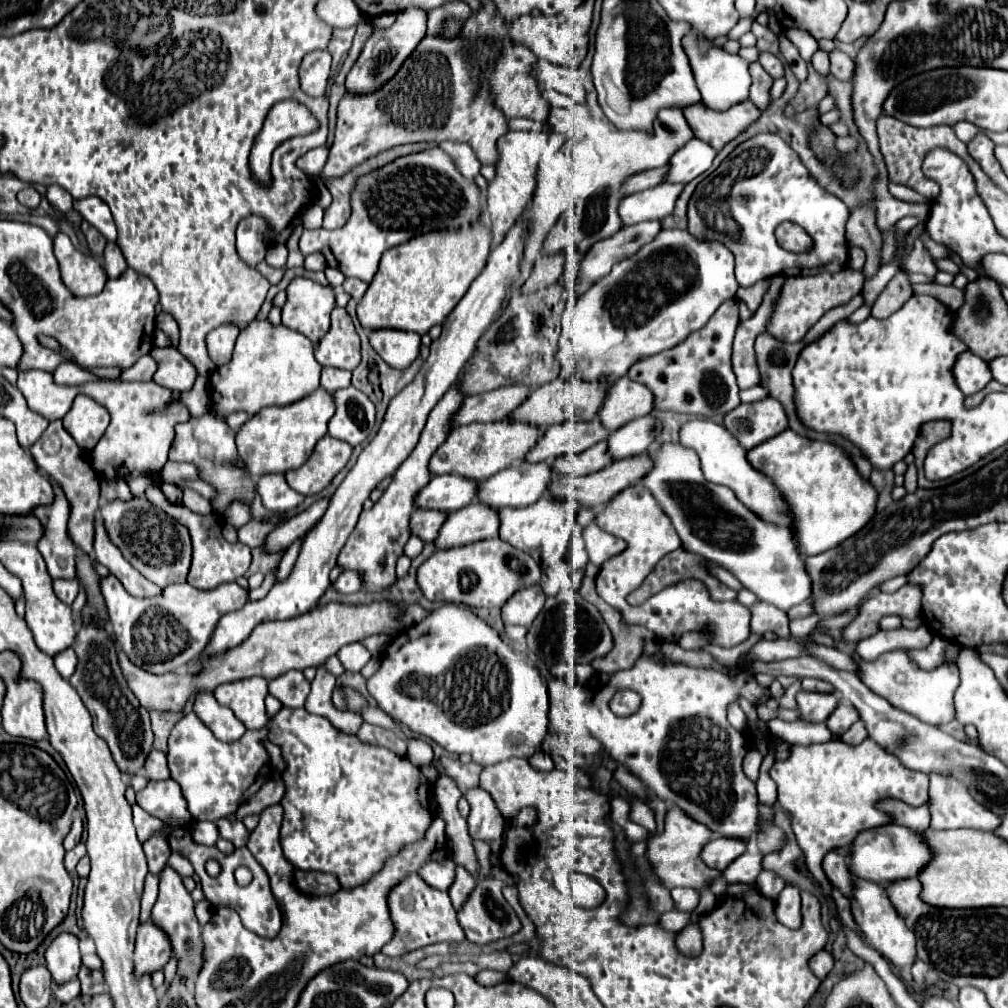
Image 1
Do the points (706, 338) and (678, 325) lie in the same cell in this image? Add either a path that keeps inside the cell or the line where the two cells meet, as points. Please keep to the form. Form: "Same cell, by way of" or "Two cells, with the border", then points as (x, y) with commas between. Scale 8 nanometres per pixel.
Two cells, with the border (637, 361), (640, 361), (643, 357), (656, 355), (661, 351), (675, 347), (675, 345), (684, 341), (690, 334), (701, 330), (725, 301), (736, 298)

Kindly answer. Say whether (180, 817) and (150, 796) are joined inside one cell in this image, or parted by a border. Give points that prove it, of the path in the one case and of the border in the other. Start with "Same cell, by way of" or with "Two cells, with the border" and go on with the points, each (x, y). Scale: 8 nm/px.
Same cell, by way of (178, 809)

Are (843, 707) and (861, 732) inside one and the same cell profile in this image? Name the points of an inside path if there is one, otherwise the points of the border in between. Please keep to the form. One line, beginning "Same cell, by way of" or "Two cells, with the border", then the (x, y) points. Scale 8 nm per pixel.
Two cells, with the border (840, 736), (843, 736), (857, 721), (860, 720)

